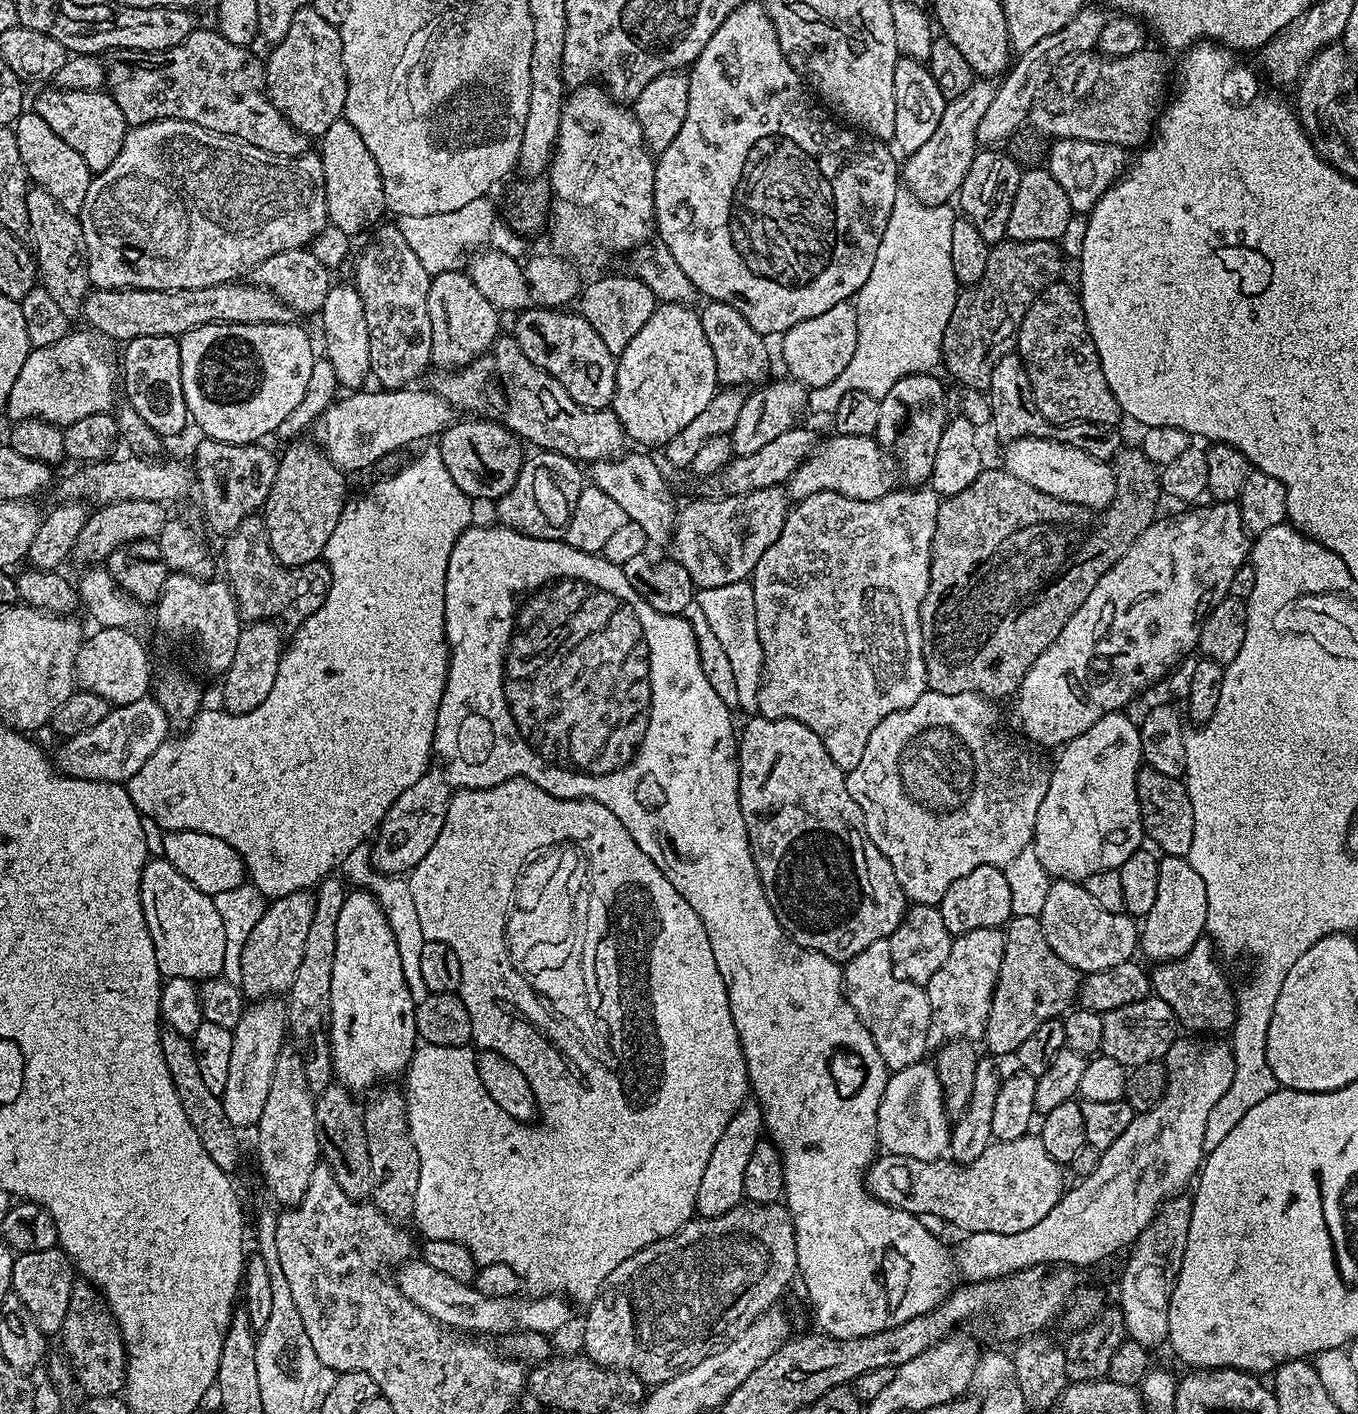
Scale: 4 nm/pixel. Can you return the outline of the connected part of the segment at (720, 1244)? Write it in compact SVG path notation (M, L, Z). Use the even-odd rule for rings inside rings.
M741 1202L734 1210L722 1214L722 1218L714 1218L713 1220L693 1218L679 1232L646 1246L638 1254L626 1258L626 1262L622 1262L610 1273L604 1287L600 1289L600 1293L586 1308L588 1317L584 1320L583 1355L603 1368L615 1368L618 1372L629 1372L637 1376L646 1386L655 1386L666 1382L670 1378L698 1366L698 1362L702 1362L702 1358L714 1354L719 1348L724 1347L734 1338L738 1338L738 1334L742 1334L742 1330L746 1330L746 1326L750 1326L750 1322L754 1322L754 1318L758 1318L763 1312L767 1312L769 1308L773 1307L777 1303L776 1299L787 1290L788 1283L797 1279L797 1262L794 1226L788 1209L783 1203Z

